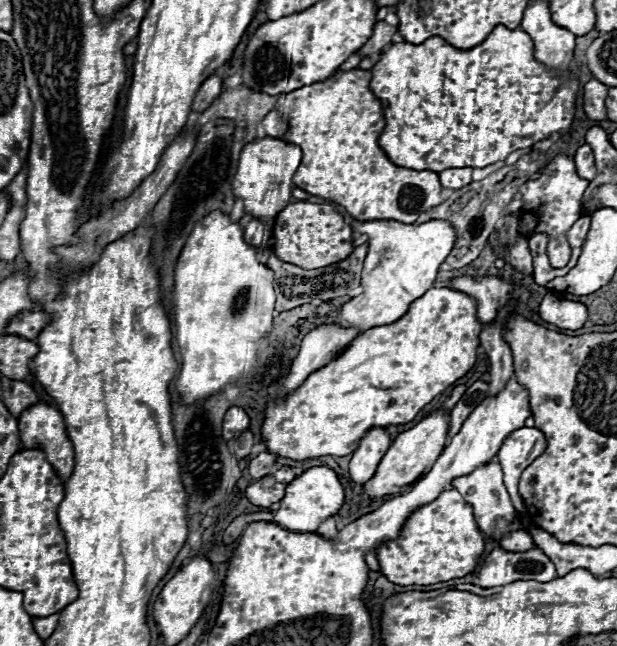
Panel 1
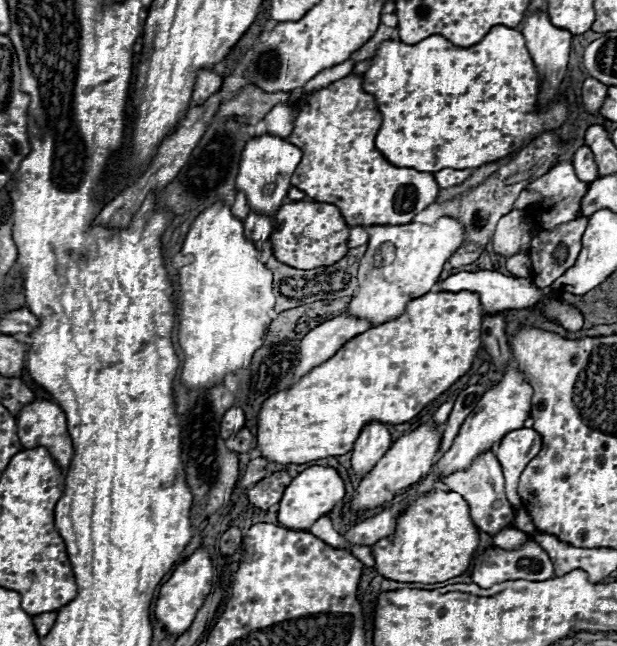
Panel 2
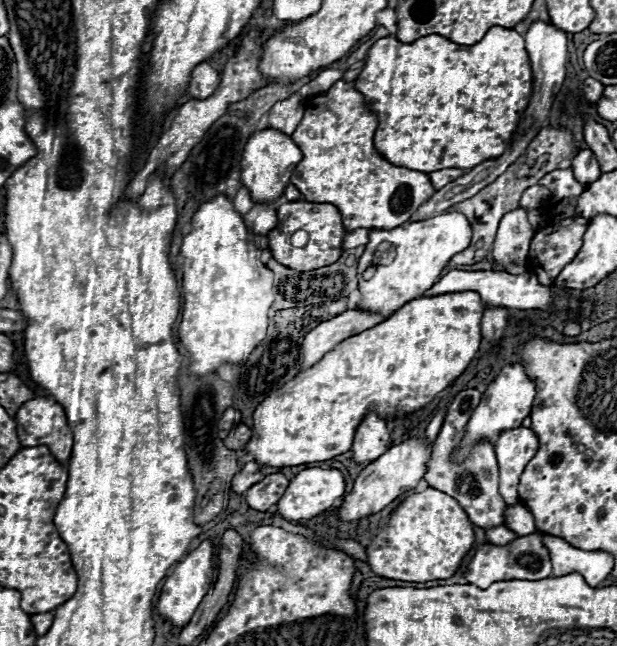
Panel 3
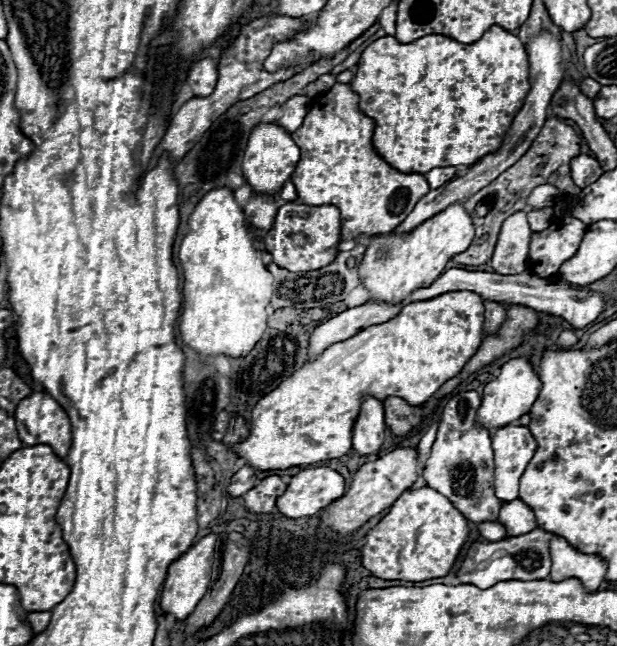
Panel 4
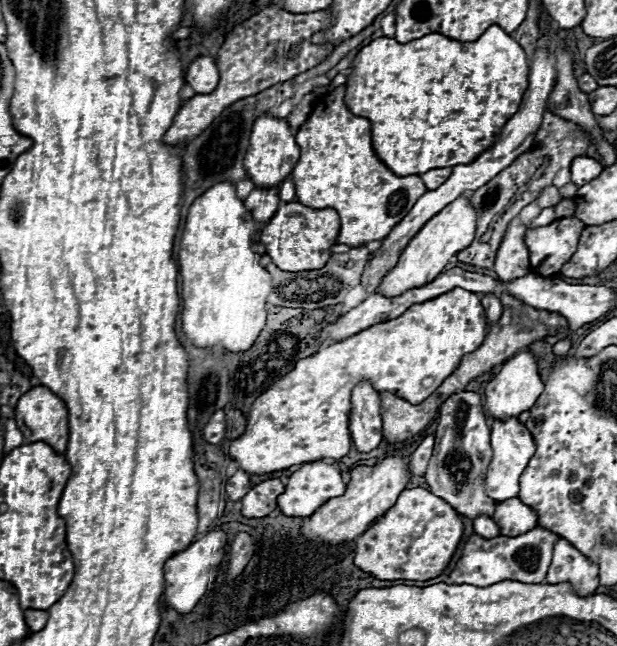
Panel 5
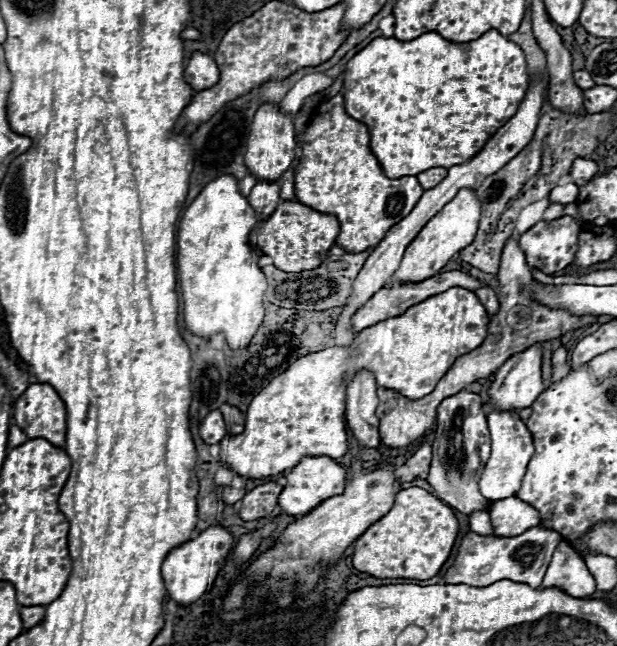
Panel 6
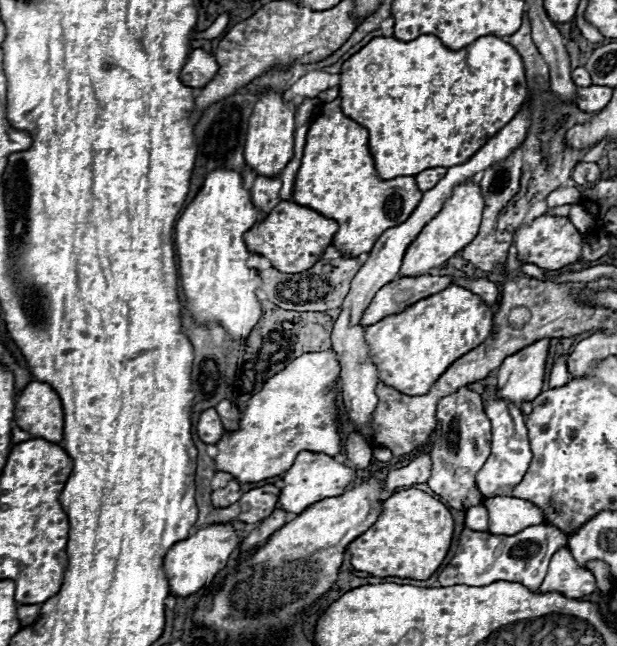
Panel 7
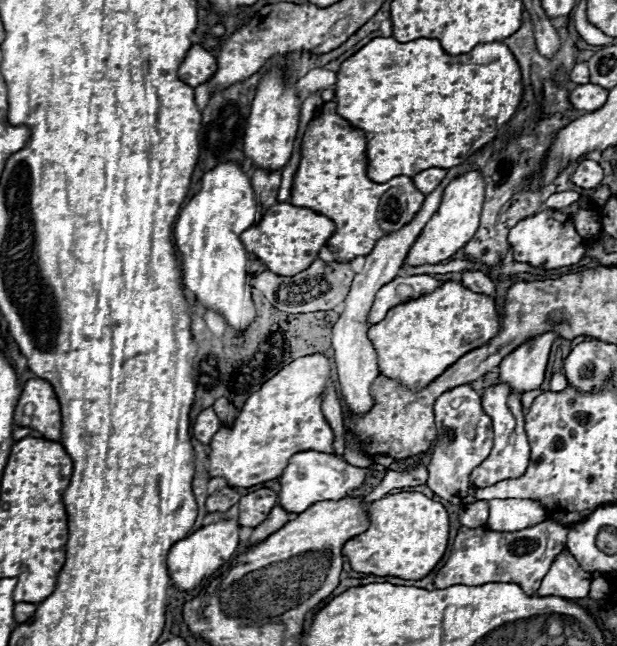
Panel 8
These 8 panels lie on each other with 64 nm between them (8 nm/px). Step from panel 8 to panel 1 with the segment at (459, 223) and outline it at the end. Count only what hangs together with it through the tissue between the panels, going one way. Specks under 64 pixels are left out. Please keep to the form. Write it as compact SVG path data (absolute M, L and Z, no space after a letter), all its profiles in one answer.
M334 204L334 208L346 218L346 222L356 232L368 234L370 248L362 270L364 292L346 302L330 322L342 328L356 328L358 332L396 322L406 314L414 298L420 298L430 286L434 286L434 280L438 276L438 266L446 260L446 256L454 248L452 226L448 222L438 222L438 220L430 220L424 224L378 222L378 220L362 222L362 220L352 220L352 216L342 206Z

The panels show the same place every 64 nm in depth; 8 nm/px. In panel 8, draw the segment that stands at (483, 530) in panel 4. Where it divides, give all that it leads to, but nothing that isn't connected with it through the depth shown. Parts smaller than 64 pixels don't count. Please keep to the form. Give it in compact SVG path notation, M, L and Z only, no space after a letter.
M474 502L460 512L460 522L466 528L484 528L486 520L488 520L486 502Z

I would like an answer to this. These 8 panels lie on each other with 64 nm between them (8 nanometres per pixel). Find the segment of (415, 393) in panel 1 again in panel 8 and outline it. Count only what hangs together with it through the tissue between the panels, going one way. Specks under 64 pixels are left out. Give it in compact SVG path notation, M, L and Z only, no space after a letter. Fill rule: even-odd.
M444 282L432 294L426 294L422 298L392 308L382 322L370 326L368 338L376 348L380 374L400 382L410 390L422 390L434 378L438 378L448 366L452 366L458 358L462 358L462 354L486 344L490 338L494 338L496 332L498 332L498 306L490 296L474 294L472 290L464 288L458 282ZM324 354L302 356L262 384L240 410L234 426L222 426L210 442L210 476L224 476L230 486L248 488L278 478L296 452L316 450L334 454L334 434L322 414L322 392L332 376L332 362Z

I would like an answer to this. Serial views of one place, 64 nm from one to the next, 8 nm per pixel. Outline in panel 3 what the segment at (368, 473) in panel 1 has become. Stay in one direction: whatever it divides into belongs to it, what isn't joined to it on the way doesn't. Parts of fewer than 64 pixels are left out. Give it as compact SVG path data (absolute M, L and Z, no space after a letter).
M370 412L356 430L352 452L356 464L370 464L380 458L390 448L390 434L386 430L386 420Z

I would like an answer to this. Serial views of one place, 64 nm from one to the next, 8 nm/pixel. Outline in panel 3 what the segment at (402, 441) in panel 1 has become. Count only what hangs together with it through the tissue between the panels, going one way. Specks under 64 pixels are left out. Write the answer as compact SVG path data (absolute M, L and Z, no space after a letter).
M424 436L408 438L408 440L392 446L386 454L382 454L378 460L374 460L360 472L360 476L356 478L356 484L352 488L352 494L346 496L342 506L338 508L338 516L344 522L360 520L374 512L380 512L392 500L396 500L400 494L404 494L406 490L412 490L426 474L426 468L428 468L426 464L430 460L430 452L432 452L432 444L428 444Z

